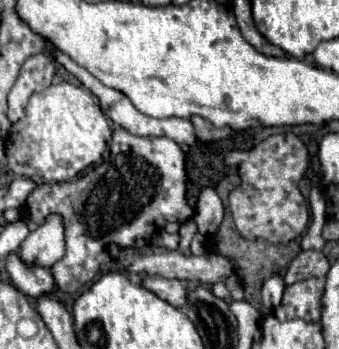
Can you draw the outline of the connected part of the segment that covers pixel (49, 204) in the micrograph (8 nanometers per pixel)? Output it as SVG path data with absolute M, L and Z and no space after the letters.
M114 127L112 139L112 161L104 161L102 165L90 169L88 173L64 181L64 183L42 183L38 185L26 199L30 209L30 219L40 225L46 215L58 213L64 219L66 227L66 255L52 265L52 275L56 285L62 291L76 293L80 285L86 285L94 279L96 271L102 263L110 261L110 255L104 253L108 243L116 243L118 247L146 247L152 237L164 229L166 223L176 221L184 223L192 217L192 207L186 203L186 171L184 171L184 153L182 149L168 137L138 137L126 131L124 127Z

